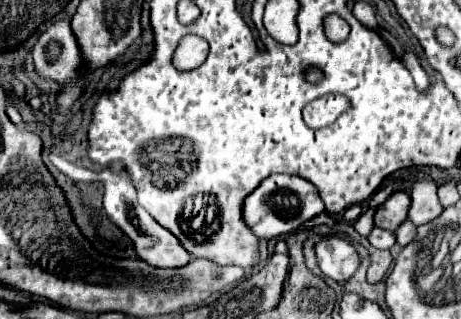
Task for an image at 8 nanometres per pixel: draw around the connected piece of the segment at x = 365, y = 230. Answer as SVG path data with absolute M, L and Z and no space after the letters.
M367 209L367 211L355 221L355 229L357 229L361 235L369 235L369 231L373 229L373 213L375 213L375 209Z

